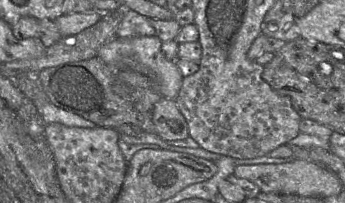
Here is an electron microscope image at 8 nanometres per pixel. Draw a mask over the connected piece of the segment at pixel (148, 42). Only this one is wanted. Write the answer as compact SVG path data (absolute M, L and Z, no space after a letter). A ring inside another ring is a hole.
M157 36L139 37L117 37L110 43L104 45L97 56L106 63L121 64L134 71L148 75L159 85L162 96L167 99L176 98L182 86L184 76L181 74L177 64L168 60L161 50L162 40Z

